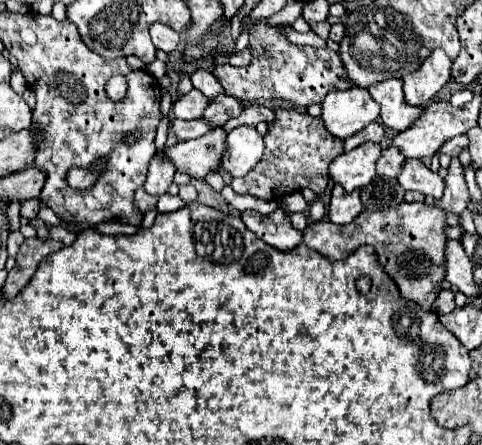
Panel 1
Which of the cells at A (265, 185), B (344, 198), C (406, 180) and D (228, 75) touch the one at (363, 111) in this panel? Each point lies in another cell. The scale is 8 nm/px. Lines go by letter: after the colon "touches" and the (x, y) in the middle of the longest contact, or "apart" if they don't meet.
A: touches (329, 131)
B: apart
C: apart
D: touches (333, 90)

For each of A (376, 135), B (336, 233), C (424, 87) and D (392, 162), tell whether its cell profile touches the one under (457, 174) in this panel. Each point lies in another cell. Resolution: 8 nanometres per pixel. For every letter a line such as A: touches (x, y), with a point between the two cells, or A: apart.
A: apart
B: touches (439, 207)
C: apart
D: apart

